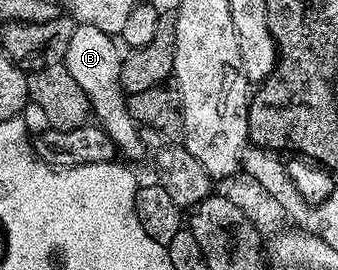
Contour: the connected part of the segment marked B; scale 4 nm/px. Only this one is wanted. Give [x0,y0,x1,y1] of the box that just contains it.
[63,24,144,158]

